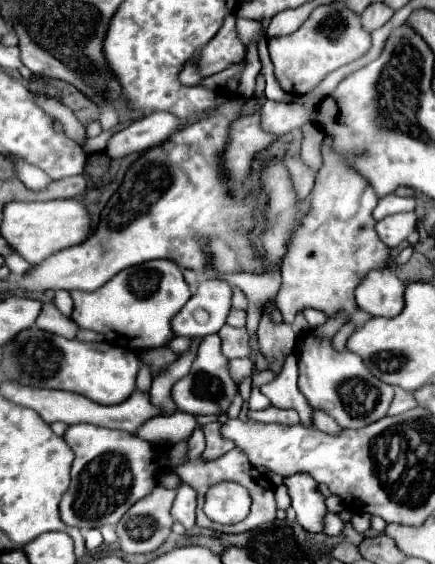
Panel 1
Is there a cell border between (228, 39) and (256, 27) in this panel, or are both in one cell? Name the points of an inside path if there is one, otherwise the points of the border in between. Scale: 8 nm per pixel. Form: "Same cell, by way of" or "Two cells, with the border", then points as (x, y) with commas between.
Two cells, with the border (237, 18), (236, 32), (238, 33), (238, 36), (240, 37), (242, 44), (245, 46), (245, 49), (247, 50)

